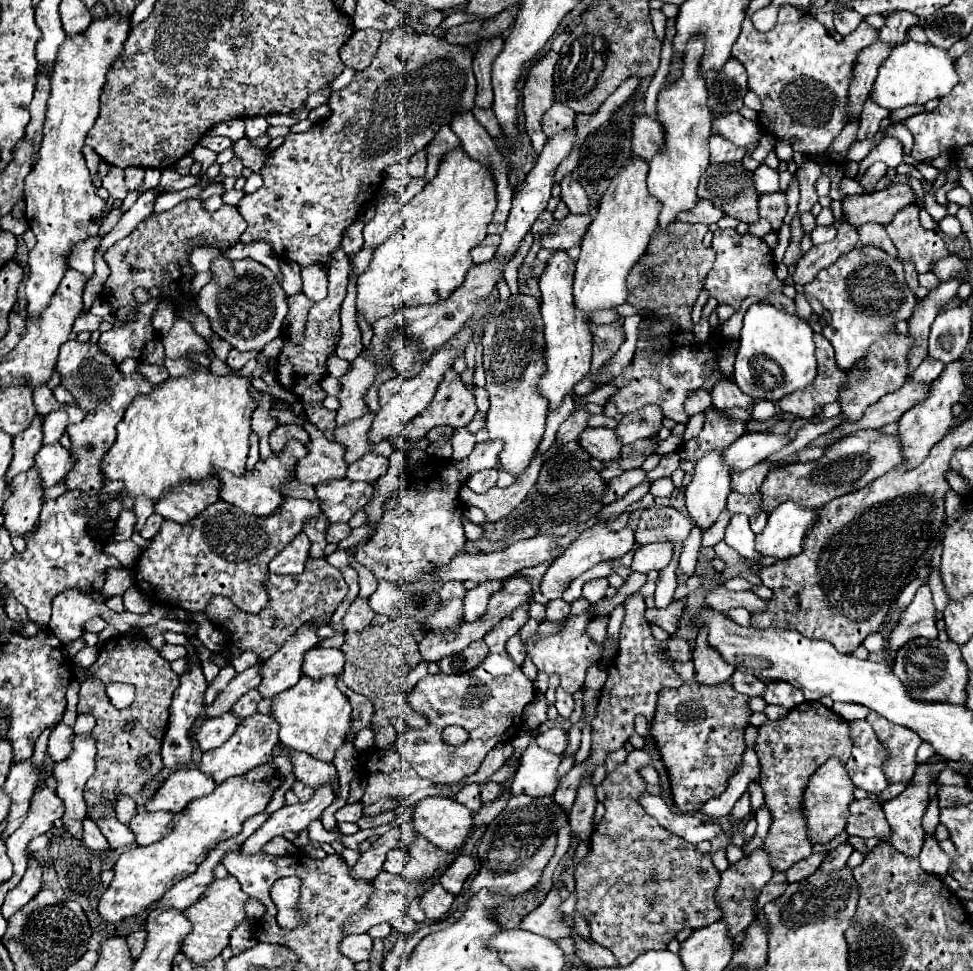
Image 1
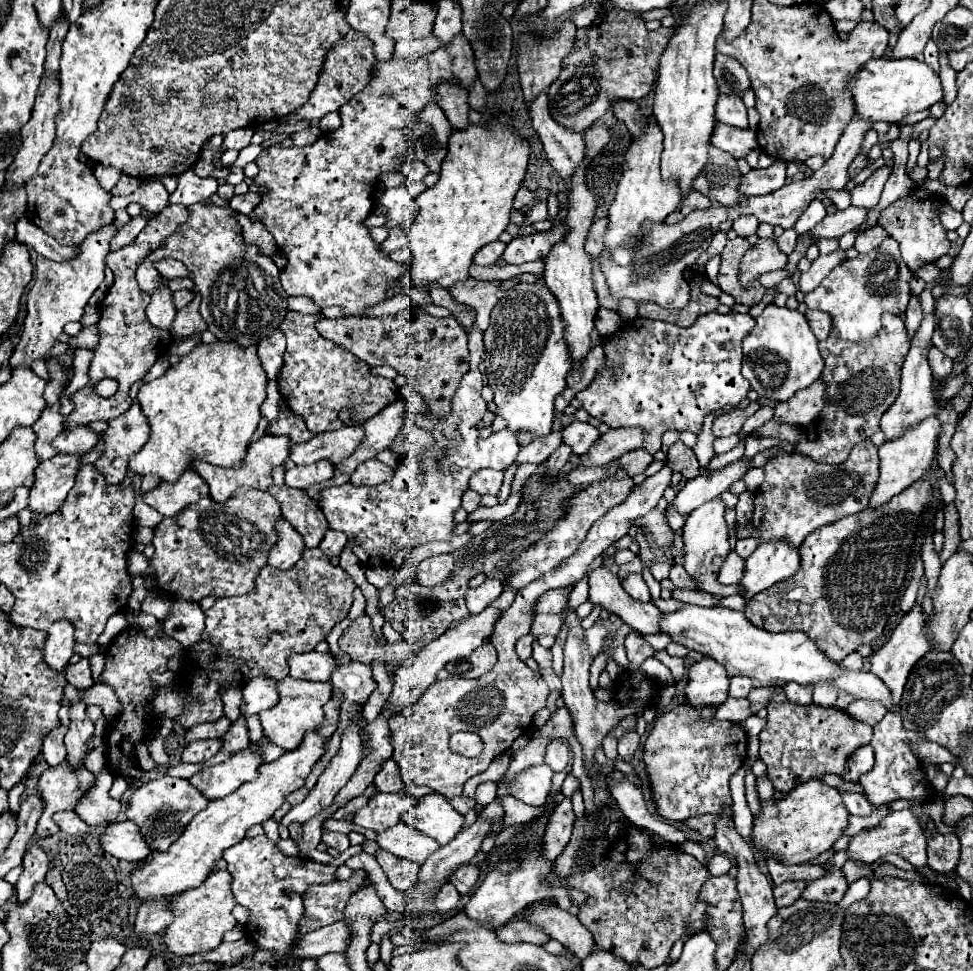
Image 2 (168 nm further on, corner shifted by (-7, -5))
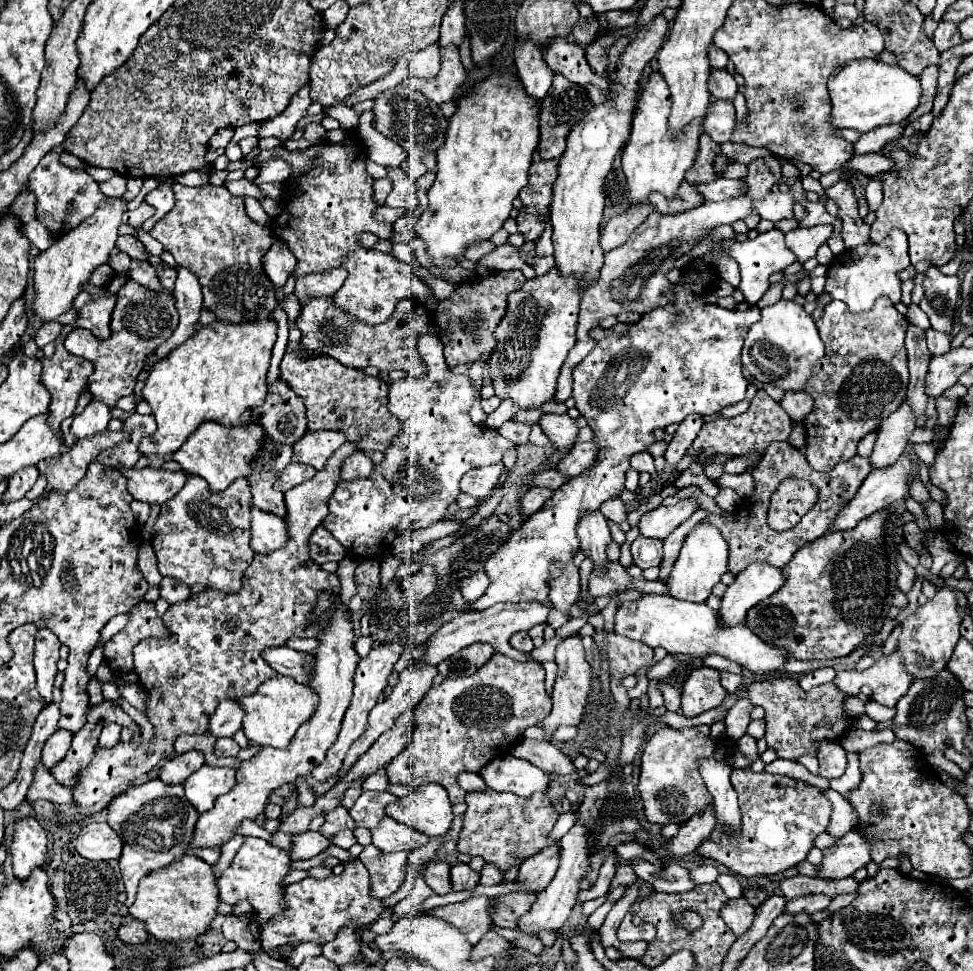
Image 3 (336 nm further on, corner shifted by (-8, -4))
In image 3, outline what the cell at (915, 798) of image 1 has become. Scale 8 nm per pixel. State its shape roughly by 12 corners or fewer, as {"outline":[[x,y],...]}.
{"outline":[[850,830],[824,850],[818,878],[840,880],[870,862],[870,844]]}

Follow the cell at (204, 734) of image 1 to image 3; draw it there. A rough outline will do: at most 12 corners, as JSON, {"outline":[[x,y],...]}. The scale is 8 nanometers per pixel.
{"outline":[[200,752],[178,754],[160,766],[158,780],[182,784],[202,764]]}

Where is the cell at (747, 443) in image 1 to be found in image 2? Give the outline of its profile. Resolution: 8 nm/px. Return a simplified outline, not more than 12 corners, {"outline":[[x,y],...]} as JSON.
{"outline":[[741,457],[689,479],[673,505],[681,515],[725,493],[751,469]]}

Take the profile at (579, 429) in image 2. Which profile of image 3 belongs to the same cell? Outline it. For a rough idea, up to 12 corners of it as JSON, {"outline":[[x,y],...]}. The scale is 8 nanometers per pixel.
{"outline":[[542,414],[542,432],[556,448],[570,448],[578,434],[568,414]]}

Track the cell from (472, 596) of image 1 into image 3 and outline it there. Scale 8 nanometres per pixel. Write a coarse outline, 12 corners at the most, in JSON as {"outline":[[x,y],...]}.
{"outline":[[484,570],[460,582],[466,602],[478,600],[488,588]]}

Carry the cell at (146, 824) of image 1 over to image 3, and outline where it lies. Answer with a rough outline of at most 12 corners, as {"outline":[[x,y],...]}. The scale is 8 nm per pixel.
{"outline":[[106,822],[86,824],[76,852],[118,860],[122,840]]}

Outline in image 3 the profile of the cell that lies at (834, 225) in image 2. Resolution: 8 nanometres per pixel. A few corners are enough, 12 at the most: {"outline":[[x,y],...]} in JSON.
{"outline":[[832,226],[796,228],[786,246],[798,262],[816,256],[830,238]]}

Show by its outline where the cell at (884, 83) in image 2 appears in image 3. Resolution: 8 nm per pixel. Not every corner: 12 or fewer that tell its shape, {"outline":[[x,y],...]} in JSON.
{"outline":[[852,60],[828,80],[830,124],[870,132],[920,104],[920,78]]}

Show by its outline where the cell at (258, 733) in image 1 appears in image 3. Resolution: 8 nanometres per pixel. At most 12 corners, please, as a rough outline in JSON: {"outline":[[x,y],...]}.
{"outline":[[202,766],[184,780],[186,800],[202,814],[236,784],[234,768]]}

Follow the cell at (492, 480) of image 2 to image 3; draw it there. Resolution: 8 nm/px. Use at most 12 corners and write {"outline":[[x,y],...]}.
{"outline":[[502,464],[468,470],[460,490],[482,500],[498,484]]}

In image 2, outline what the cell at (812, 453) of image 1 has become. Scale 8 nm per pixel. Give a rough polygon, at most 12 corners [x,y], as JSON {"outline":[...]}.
{"outline":[[907,329],[819,343],[829,407],[809,457],[843,463],[899,395]]}

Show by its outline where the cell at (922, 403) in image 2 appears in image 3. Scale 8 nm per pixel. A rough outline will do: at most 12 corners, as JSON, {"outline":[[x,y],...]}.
{"outline":[[904,402],[880,426],[870,464],[892,466],[906,448],[916,416]]}

